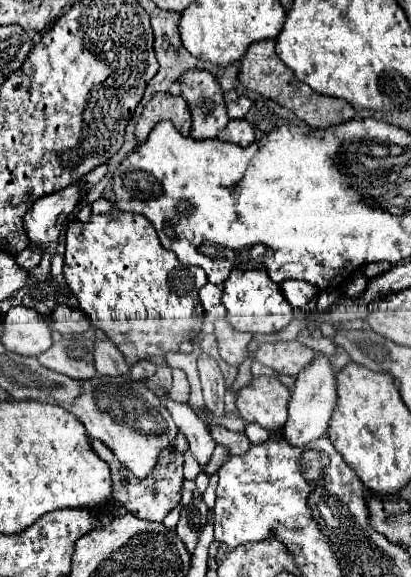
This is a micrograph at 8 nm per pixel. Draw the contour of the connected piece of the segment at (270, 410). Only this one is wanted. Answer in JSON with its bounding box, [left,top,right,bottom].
[237,377,291,431]

